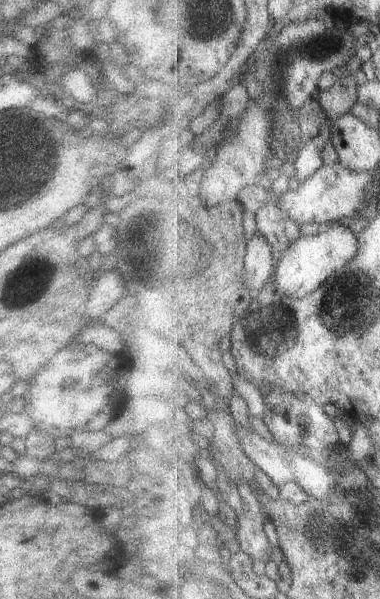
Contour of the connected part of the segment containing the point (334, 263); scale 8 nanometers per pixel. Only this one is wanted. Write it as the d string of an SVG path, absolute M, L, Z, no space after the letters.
M341 223L333 224L327 232L321 236L317 234L302 235L281 255L274 279L269 282L270 290L293 297L307 297L309 293L316 291L329 278L335 276L335 272L343 269L348 262L356 257L360 249L359 236Z

